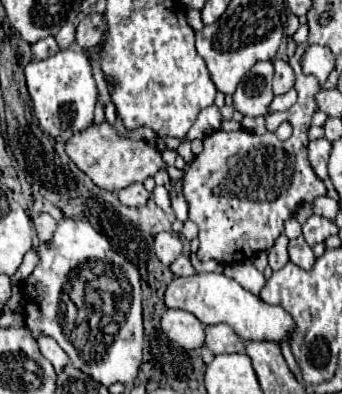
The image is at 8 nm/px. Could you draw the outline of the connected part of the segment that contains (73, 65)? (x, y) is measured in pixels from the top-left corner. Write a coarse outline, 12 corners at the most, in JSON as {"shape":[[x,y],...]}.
{"shape":[[82,51],[24,69],[36,117],[68,141],[94,117],[98,89]]}

